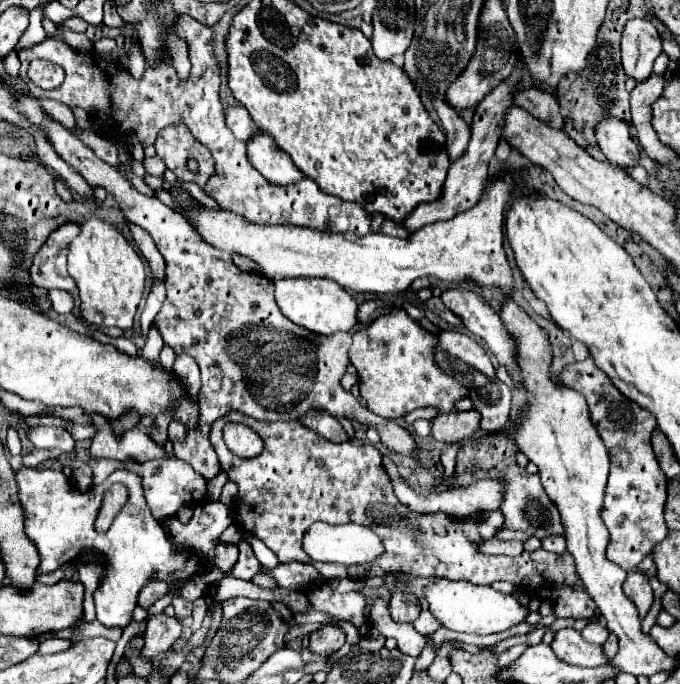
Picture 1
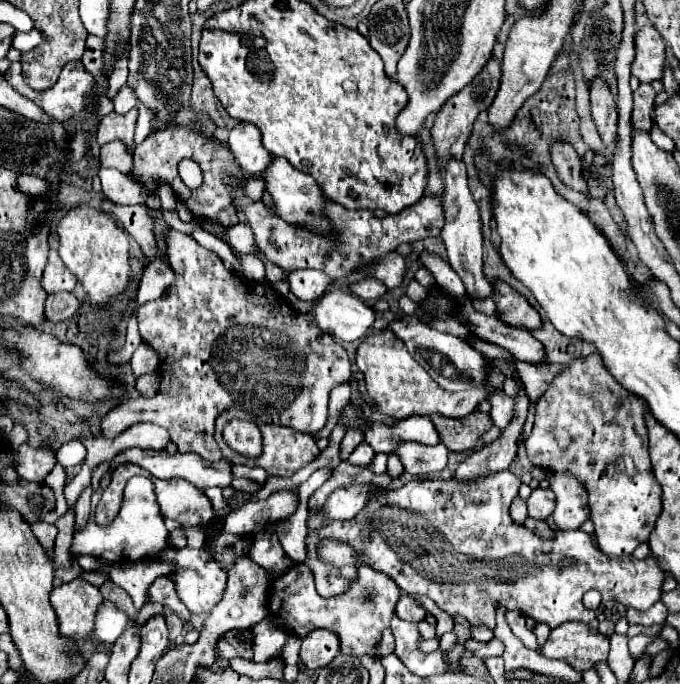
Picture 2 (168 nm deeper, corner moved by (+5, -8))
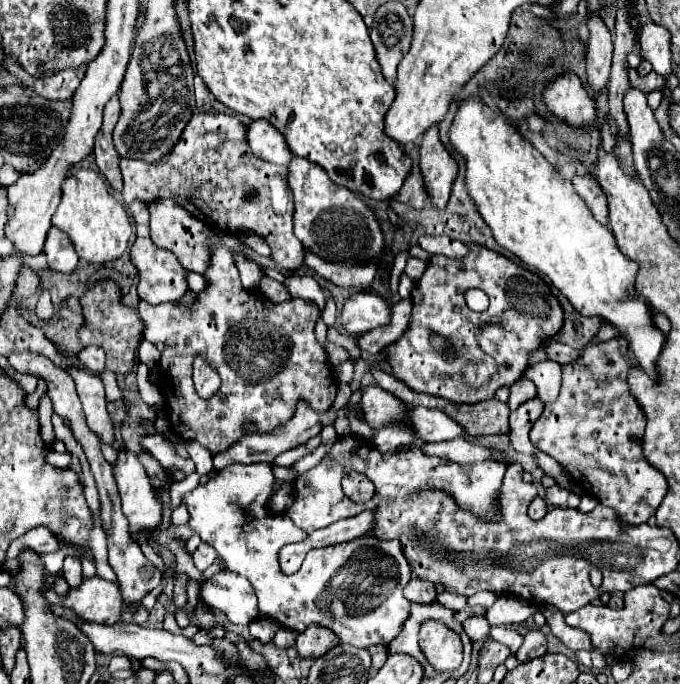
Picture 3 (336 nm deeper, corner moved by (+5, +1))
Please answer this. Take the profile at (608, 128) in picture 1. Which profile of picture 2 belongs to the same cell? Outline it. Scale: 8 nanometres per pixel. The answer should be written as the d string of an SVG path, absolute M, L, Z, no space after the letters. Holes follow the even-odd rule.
M595 78L591 84L591 114L603 144L611 146L617 134L617 106L615 94L603 78Z

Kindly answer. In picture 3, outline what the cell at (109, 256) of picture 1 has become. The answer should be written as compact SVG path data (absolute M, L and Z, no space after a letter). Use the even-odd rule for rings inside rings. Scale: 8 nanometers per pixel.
M77 169L65 179L63 197L55 211L53 225L69 235L79 259L97 265L117 261L127 249L131 237L131 223L123 203L109 193L107 181L89 169Z

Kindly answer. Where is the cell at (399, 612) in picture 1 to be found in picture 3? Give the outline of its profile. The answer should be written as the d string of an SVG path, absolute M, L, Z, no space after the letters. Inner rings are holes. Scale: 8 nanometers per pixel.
M411 579L403 591L405 599L411 601L411 603L421 603L421 605L429 605L435 601L435 585L427 585L425 581L419 581L419 579Z

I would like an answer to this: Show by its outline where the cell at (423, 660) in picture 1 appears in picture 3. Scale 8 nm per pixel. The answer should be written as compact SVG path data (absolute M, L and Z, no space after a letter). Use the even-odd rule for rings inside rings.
M478 591L474 595L468 597L467 606L484 606L485 608L491 607L493 603L499 598L497 593L491 591Z

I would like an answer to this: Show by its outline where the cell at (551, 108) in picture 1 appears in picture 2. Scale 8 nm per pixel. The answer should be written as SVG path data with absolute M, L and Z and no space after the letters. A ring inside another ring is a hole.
M553 144L551 146L551 158L553 164L557 168L557 174L561 178L561 182L569 188L573 188L575 192L581 192L583 196L589 196L589 184L583 176L583 164L575 152L573 146L569 144Z

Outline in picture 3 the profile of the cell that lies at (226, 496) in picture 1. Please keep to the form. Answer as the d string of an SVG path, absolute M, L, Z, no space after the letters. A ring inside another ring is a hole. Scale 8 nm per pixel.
M272 465L272 472L276 481L293 482L298 474L291 467Z

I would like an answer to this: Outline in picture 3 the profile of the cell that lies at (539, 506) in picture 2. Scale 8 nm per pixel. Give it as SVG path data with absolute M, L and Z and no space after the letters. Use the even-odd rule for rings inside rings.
M553 485L553 487L549 487L549 489L547 489L545 501L547 501L549 505L553 505L553 507L565 507L567 495L569 495L569 493L567 493L563 487L559 487L559 485Z

